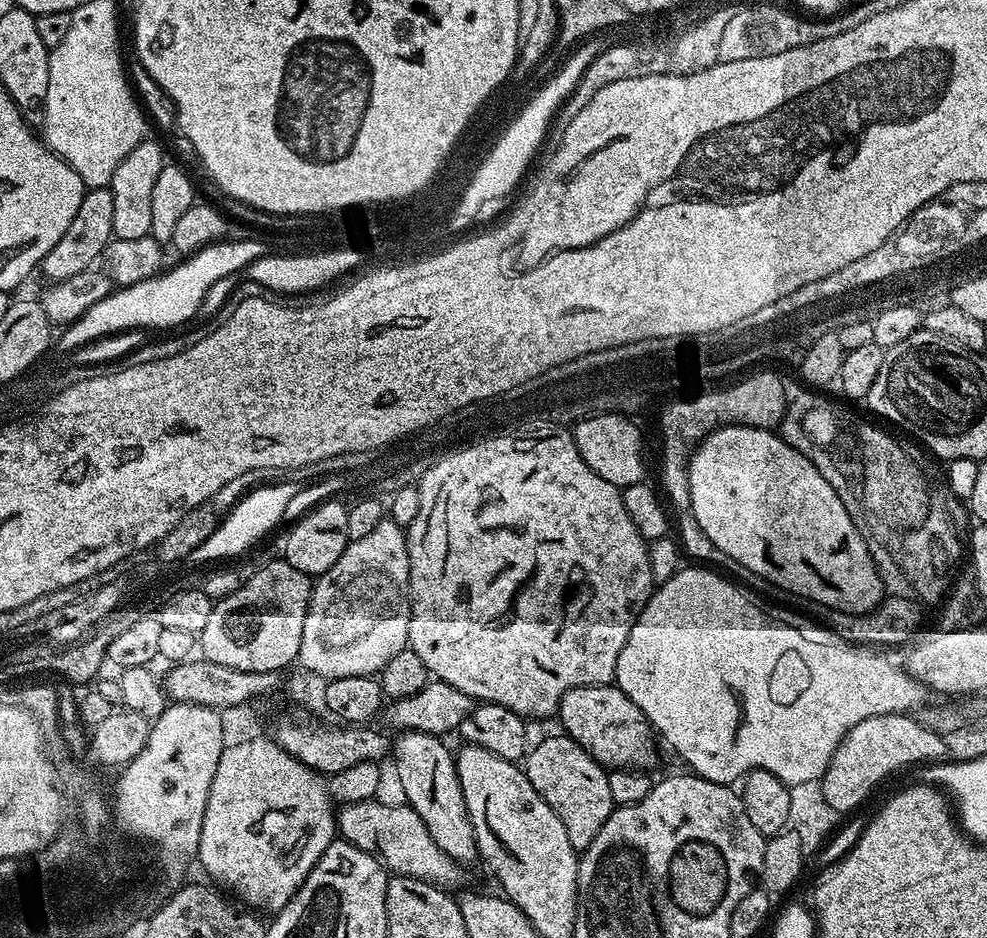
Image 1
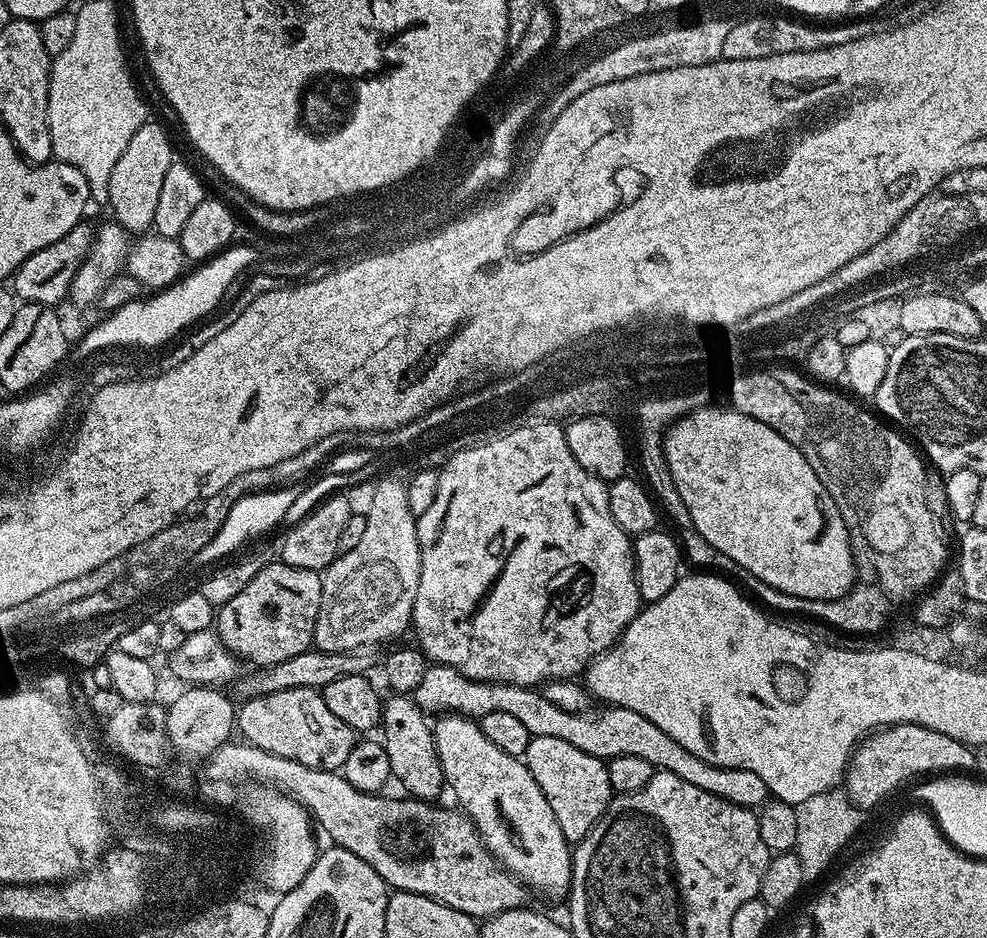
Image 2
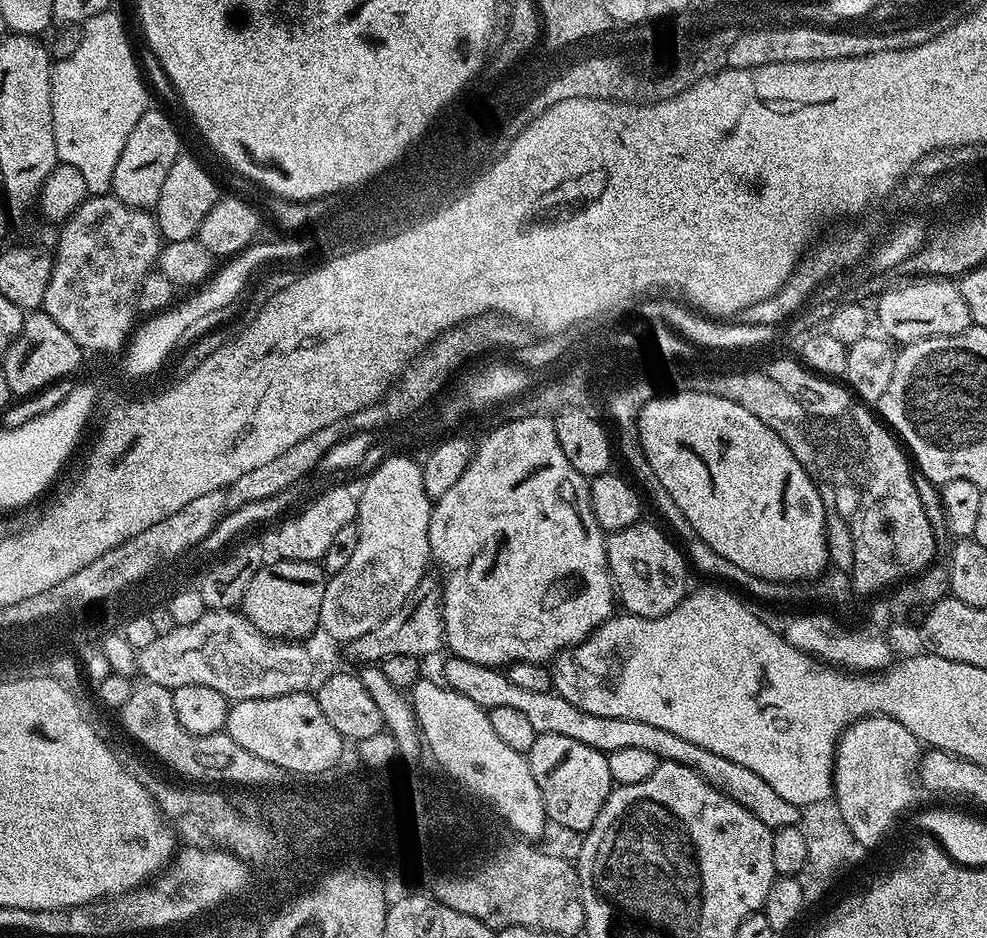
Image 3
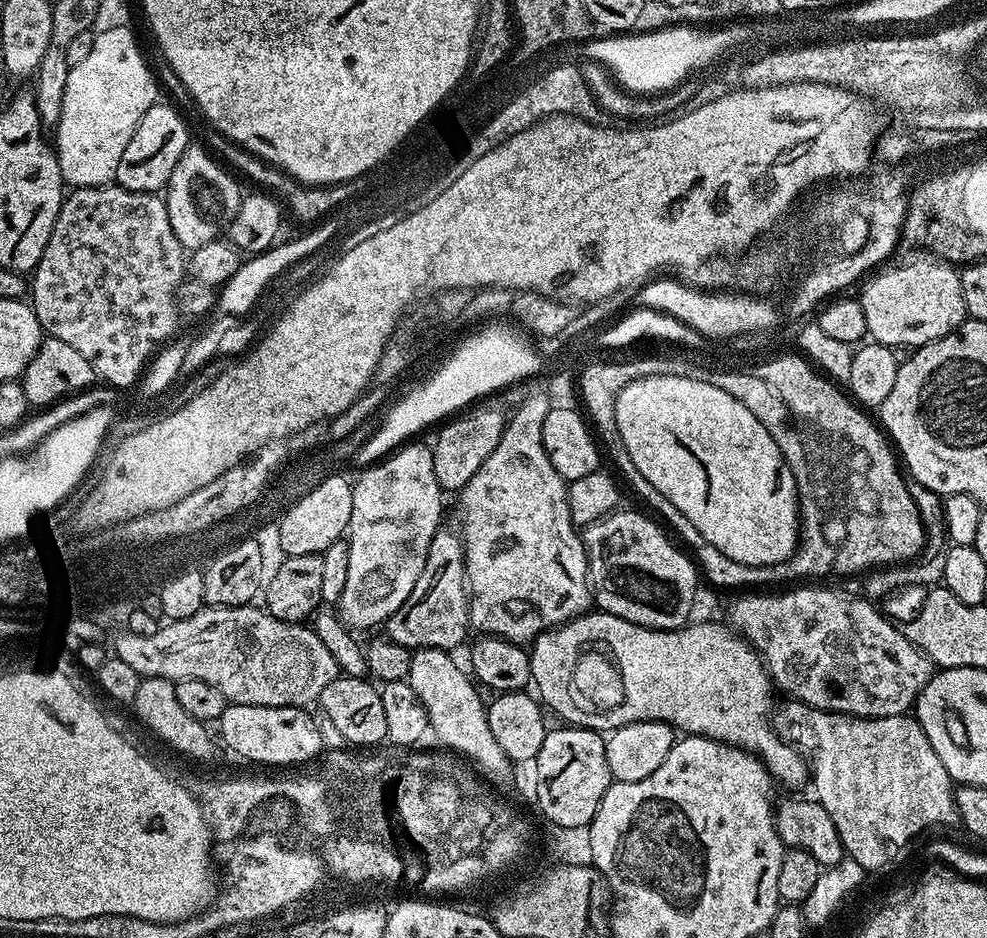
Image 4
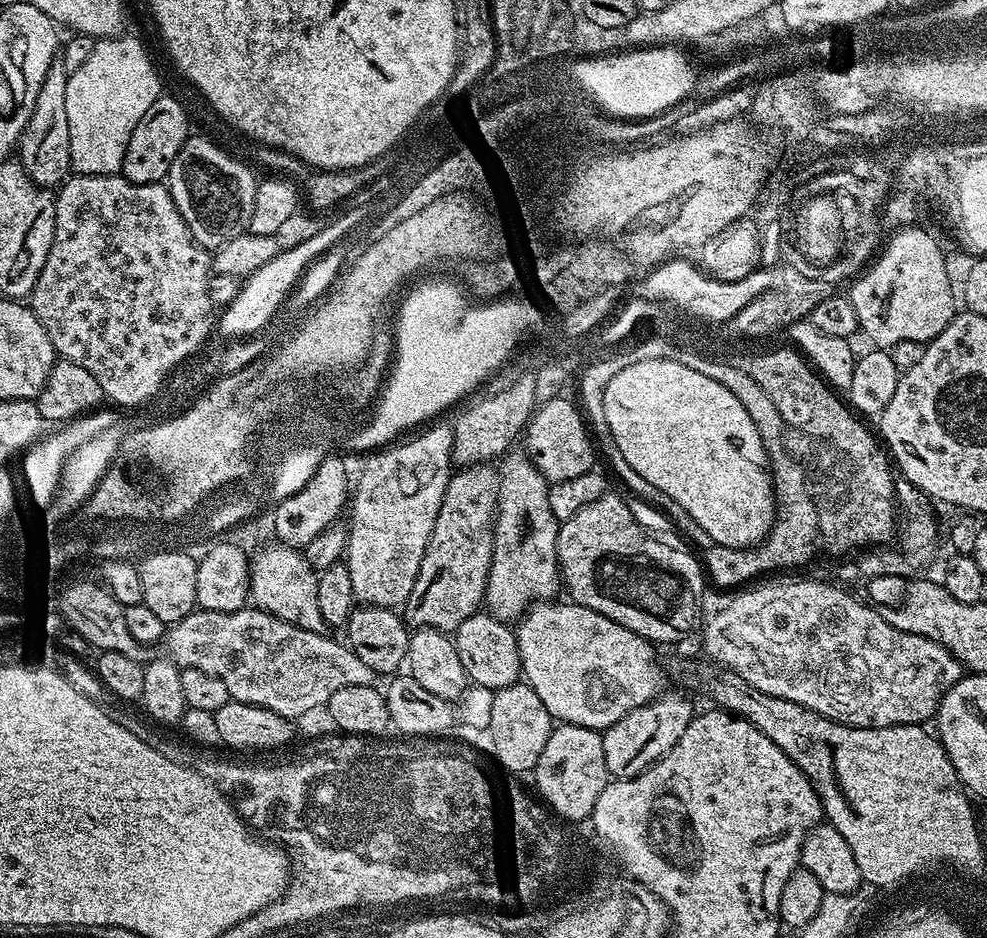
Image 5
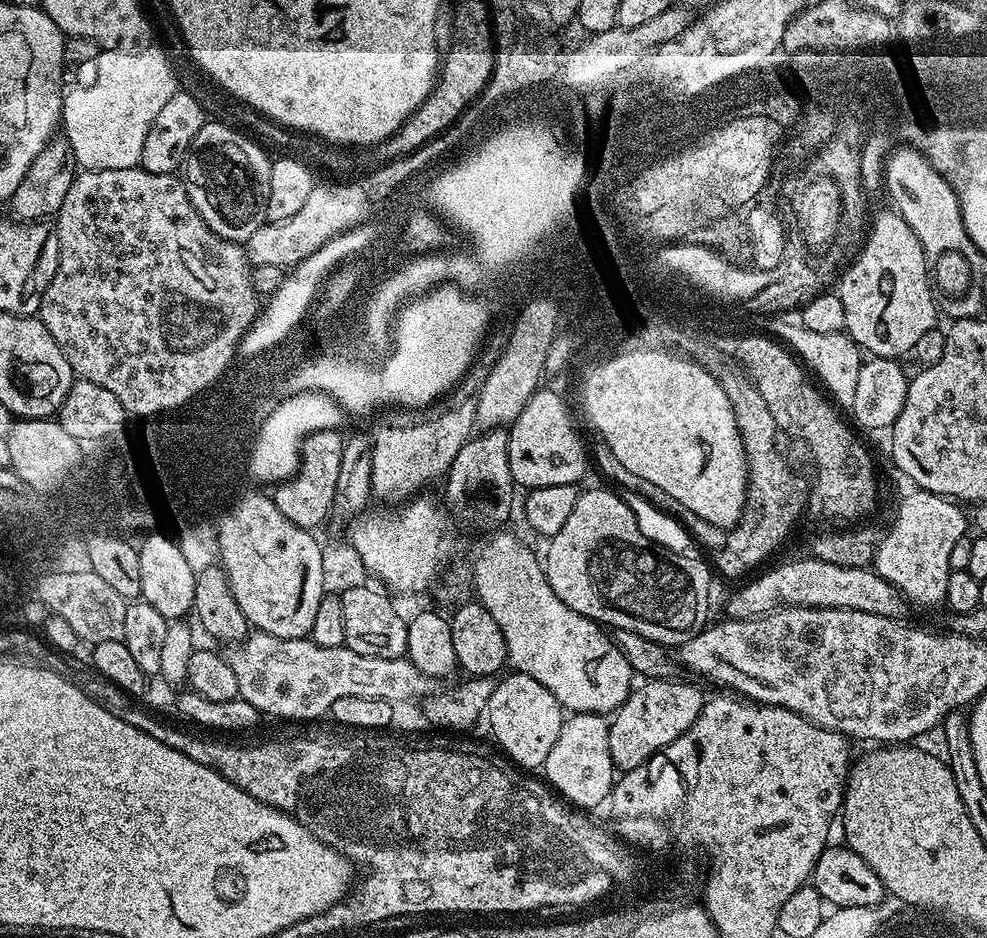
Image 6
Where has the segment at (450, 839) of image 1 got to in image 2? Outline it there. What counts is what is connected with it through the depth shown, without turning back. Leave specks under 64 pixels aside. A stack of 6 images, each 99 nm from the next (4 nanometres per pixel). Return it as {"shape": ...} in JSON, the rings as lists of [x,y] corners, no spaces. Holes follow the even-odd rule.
{"shape":[[[392,694],[382,704],[382,729],[384,736],[382,743],[389,756],[392,776],[409,791],[415,799],[433,801],[444,790],[446,781],[441,762],[437,756],[435,733],[431,723],[426,722],[427,717],[411,697],[404,694]]]}

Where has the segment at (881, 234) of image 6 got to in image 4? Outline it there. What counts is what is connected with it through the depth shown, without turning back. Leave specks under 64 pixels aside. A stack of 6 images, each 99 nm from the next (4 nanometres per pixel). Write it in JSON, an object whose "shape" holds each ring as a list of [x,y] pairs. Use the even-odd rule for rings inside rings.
{"shape":[[[937,258],[928,260],[912,260],[901,268],[892,268],[881,276],[876,276],[858,296],[862,306],[862,314],[866,314],[868,336],[877,344],[897,346],[905,344],[908,350],[915,350],[921,344],[929,344],[946,334],[950,334],[959,324],[964,323],[966,313],[962,298],[962,282],[960,272],[951,263]]]}

